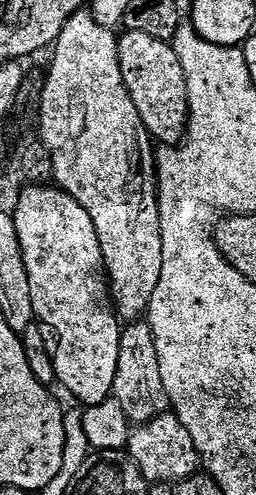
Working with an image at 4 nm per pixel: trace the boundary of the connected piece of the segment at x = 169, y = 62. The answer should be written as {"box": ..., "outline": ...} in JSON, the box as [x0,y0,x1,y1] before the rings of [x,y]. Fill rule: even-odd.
{"box":[117,31,189,145],"outline":[[[126,31],[124,35],[117,41],[119,66],[127,94],[131,94],[135,110],[139,110],[141,124],[158,145],[180,145],[189,126],[189,99],[187,78],[172,43],[151,38],[151,34]]]}

